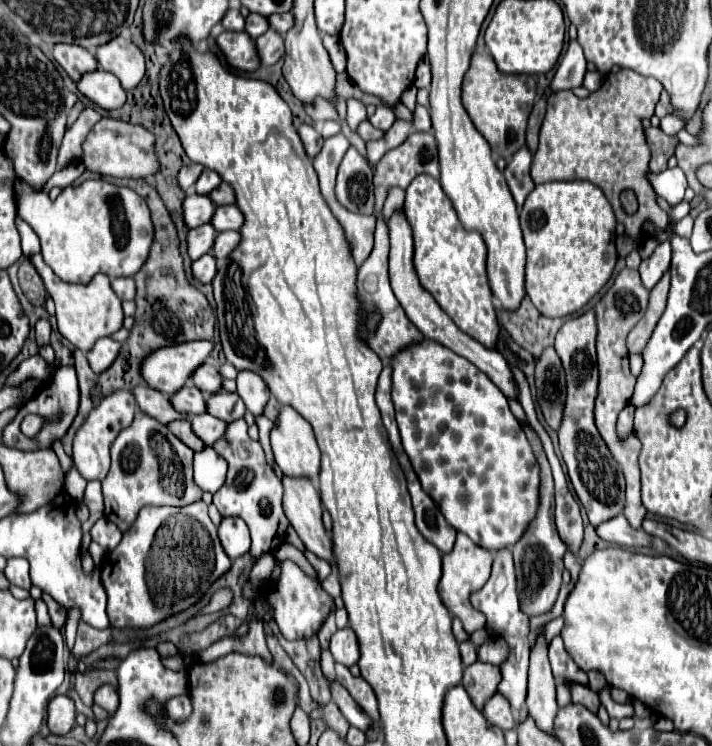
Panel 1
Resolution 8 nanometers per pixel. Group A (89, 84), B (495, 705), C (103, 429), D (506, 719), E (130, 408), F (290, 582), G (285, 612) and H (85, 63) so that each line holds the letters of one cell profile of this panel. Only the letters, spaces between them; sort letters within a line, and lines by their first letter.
A
B D
C E
F G
H

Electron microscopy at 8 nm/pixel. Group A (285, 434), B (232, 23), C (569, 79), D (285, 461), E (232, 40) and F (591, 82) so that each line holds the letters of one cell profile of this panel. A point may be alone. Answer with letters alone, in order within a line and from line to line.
A D
B
C
E
F

